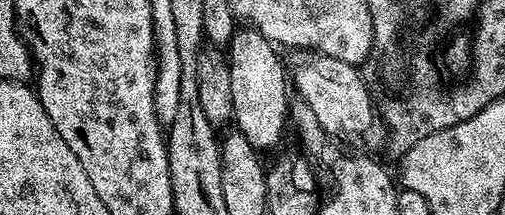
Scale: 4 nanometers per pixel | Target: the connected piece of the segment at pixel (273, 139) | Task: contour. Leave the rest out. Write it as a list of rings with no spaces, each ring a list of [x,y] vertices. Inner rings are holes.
[[[252,28],[238,29],[227,47],[227,61],[231,76],[231,100],[233,101],[233,122],[238,133],[247,136],[247,140],[258,152],[266,152],[281,142],[285,134],[285,121],[291,118],[291,101],[289,94],[291,82],[287,77],[287,66],[280,58],[278,47],[268,42],[258,30]]]

